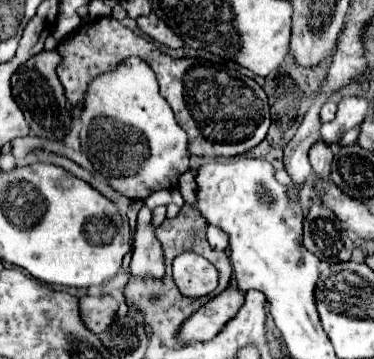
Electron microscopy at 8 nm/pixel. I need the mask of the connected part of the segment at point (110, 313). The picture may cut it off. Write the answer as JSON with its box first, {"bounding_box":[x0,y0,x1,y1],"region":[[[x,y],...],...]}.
{"bounding_box":[80,296,118,334],"region":[[[82,296],[80,314],[94,334],[102,334],[118,320],[118,302],[112,296]]]}

